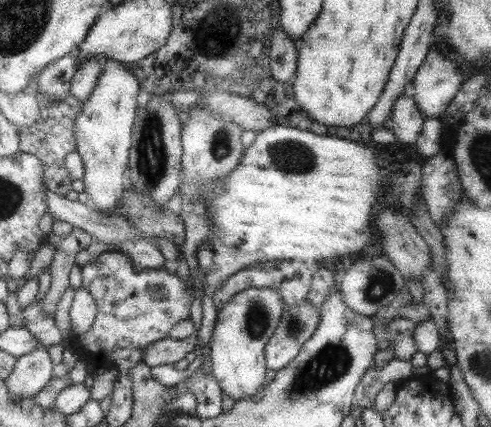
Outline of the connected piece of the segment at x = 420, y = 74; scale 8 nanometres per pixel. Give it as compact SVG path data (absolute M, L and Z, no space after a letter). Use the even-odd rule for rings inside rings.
M437 44L429 47L411 81L412 97L423 117L440 117L463 83L458 65L440 53Z

